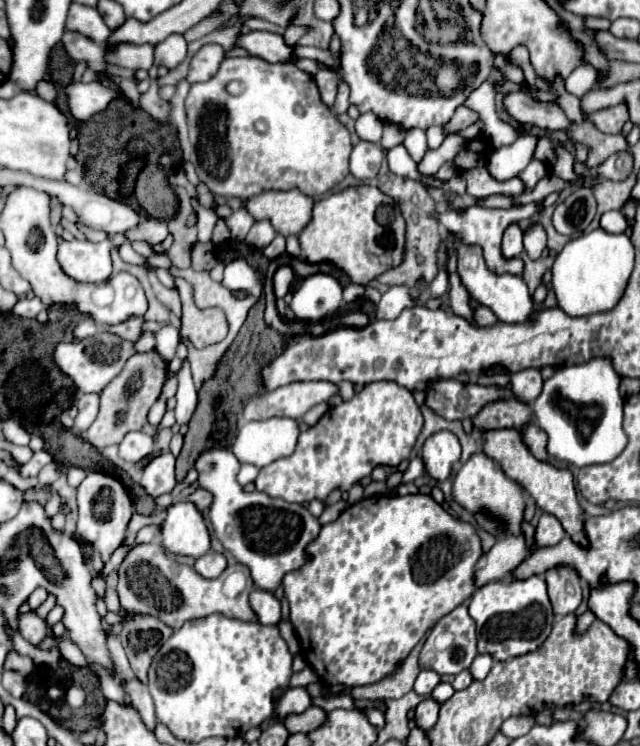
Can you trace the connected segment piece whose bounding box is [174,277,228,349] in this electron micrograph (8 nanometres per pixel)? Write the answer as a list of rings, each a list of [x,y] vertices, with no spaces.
[[[174,277],[174,283],[180,291],[182,299],[182,329],[180,329],[180,341],[190,341],[196,349],[206,349],[218,341],[222,341],[228,335],[228,319],[218,309],[200,309],[194,303],[192,285],[182,279]]]

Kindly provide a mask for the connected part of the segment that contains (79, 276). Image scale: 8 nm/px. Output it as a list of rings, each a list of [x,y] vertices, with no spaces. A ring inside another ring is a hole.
[[[62,241],[58,247],[58,263],[62,271],[78,283],[102,283],[112,273],[110,261],[112,241]]]

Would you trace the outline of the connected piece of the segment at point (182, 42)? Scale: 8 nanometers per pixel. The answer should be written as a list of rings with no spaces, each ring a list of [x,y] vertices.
[[[172,35],[156,45],[156,65],[164,65],[168,69],[178,67],[188,55],[188,43],[182,35]]]

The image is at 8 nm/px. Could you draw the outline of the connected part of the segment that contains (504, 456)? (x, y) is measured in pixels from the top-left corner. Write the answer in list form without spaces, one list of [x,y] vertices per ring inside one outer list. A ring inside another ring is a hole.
[[[516,427],[510,429],[490,429],[490,431],[482,431],[482,441],[484,441],[484,453],[498,461],[498,465],[502,467],[502,471],[516,481],[518,485],[522,485],[522,489],[526,493],[530,493],[536,501],[536,505],[544,511],[554,515],[556,519],[560,519],[564,531],[572,537],[572,541],[576,541],[582,547],[590,547],[590,541],[586,537],[584,531],[584,509],[578,503],[576,497],[576,489],[574,489],[574,479],[572,473],[568,469],[556,469],[550,463],[538,461],[532,451],[524,445],[522,441],[522,431]]]

